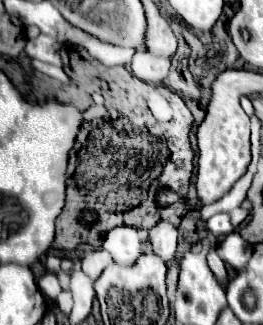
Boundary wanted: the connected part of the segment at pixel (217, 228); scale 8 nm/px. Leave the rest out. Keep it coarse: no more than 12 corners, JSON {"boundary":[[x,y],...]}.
{"boundary":[[227,214],[209,218],[207,228],[215,238],[233,232]]}

